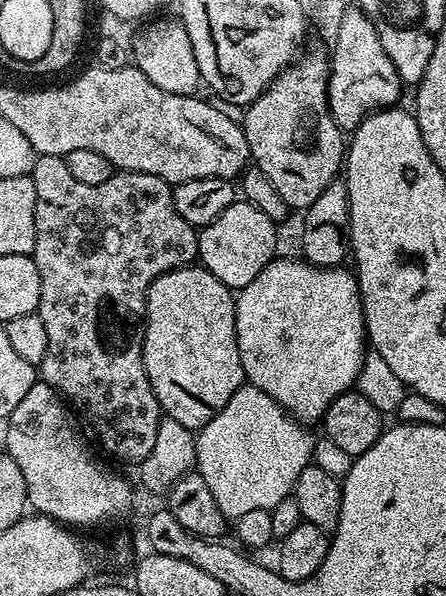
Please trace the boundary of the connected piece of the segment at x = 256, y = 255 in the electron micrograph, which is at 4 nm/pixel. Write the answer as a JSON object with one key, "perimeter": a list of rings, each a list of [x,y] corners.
{"perimeter":[[[237,198],[214,222],[210,222],[198,232],[198,260],[218,282],[222,282],[227,288],[239,290],[250,286],[258,274],[277,255],[276,252],[276,228],[277,221],[266,218],[258,206],[249,204],[243,198]]]}

